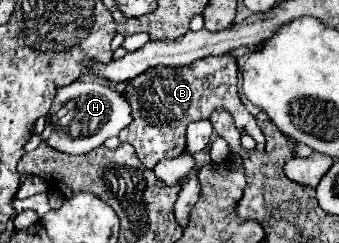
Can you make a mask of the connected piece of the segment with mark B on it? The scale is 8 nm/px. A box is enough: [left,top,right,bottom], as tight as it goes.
[119,54,265,168]

